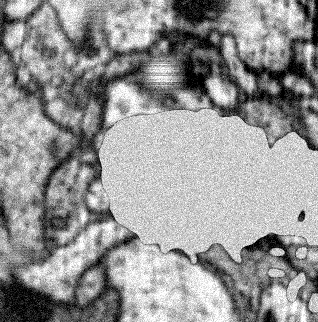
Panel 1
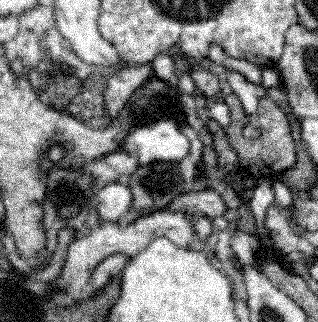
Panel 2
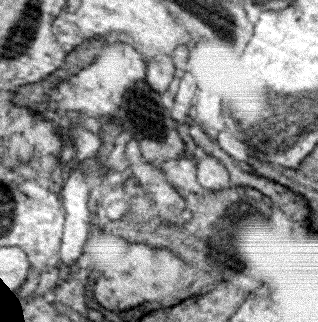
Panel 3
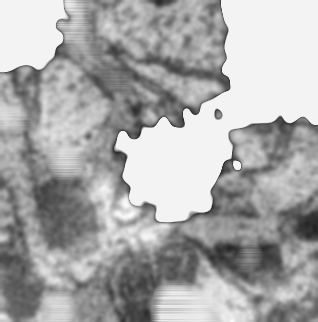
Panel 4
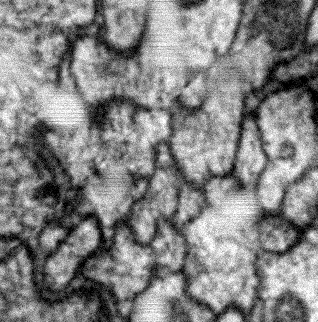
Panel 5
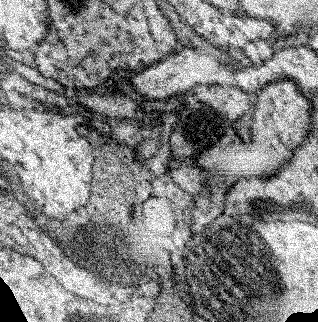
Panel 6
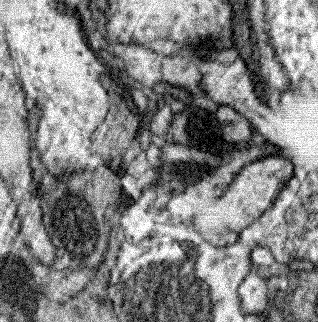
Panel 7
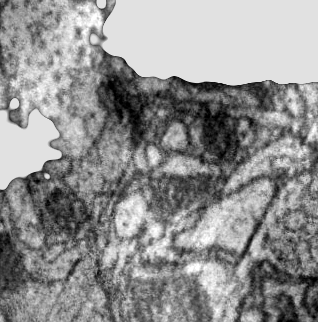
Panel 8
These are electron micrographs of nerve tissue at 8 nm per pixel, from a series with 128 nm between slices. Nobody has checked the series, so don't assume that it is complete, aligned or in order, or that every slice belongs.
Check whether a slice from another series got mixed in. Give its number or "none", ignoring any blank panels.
5

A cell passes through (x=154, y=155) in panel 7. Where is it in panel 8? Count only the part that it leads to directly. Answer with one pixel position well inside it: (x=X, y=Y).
(x=155, y=156)

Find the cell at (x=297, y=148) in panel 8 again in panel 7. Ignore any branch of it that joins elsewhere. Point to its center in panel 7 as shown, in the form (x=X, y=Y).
(x=197, y=200)

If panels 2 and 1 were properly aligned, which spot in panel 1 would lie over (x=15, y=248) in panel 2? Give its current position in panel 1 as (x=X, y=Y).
(x=13, y=242)

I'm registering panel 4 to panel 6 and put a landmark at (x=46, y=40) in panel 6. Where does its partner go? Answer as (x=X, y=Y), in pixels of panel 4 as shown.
(x=119, y=4)

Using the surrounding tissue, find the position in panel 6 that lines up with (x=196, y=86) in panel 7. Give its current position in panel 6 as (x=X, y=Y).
(x=170, y=86)

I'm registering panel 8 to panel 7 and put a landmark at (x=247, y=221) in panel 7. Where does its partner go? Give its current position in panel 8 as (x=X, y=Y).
(x=255, y=237)

